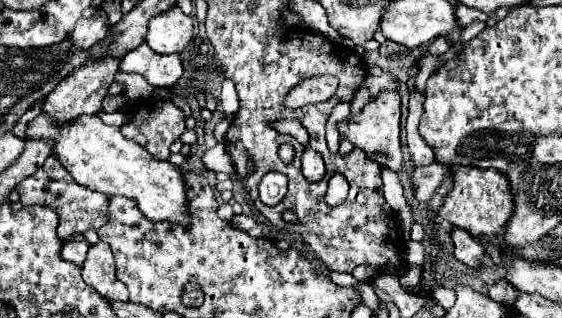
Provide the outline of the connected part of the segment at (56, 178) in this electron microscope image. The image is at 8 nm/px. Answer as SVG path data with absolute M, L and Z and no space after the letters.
M50 156L42 164L42 168L38 168L38 172L24 178L16 186L16 192L20 194L20 202L24 206L42 204L42 206L52 208L58 214L58 218L60 218L58 238L62 238L62 240L66 240L74 234L82 234L90 228L98 230L108 220L108 196L102 196L100 192L94 192L86 186L74 184L74 178L66 172L66 168L62 164L58 164L58 160L54 160L54 156Z

